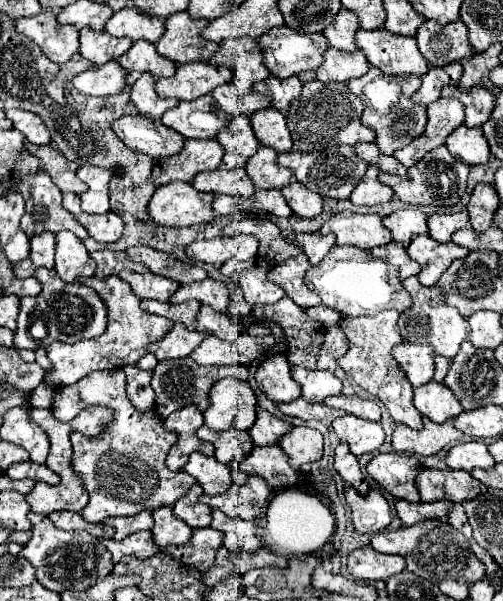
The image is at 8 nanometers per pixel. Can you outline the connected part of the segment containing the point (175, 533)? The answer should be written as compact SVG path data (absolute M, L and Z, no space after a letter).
M158 508L152 512L154 528L152 528L152 542L156 542L160 548L170 544L186 544L190 540L192 528L184 524L180 518L172 514L172 508Z

